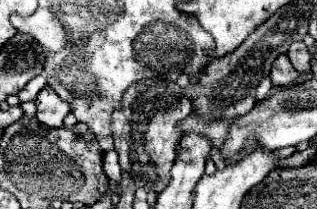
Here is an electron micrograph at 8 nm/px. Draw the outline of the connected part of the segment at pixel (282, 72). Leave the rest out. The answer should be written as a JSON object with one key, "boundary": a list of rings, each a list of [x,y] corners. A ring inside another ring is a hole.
{"boundary":[[[280,55],[276,59],[276,63],[272,65],[272,71],[270,71],[270,79],[276,87],[288,87],[290,83],[296,81],[300,73],[290,65],[290,59],[286,55]]]}

